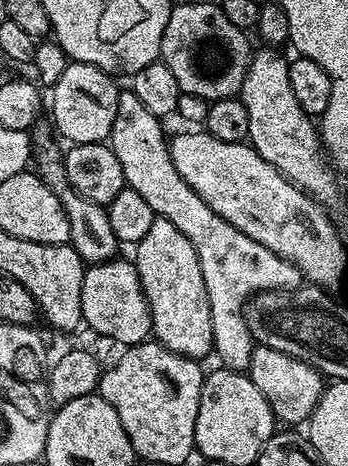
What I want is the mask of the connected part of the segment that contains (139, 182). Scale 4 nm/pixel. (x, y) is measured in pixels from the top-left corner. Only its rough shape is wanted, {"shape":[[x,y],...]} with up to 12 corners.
{"shape":[[120,91],[109,143],[156,216],[193,242],[214,355],[251,367],[247,301],[299,268],[177,174],[164,121]]}

